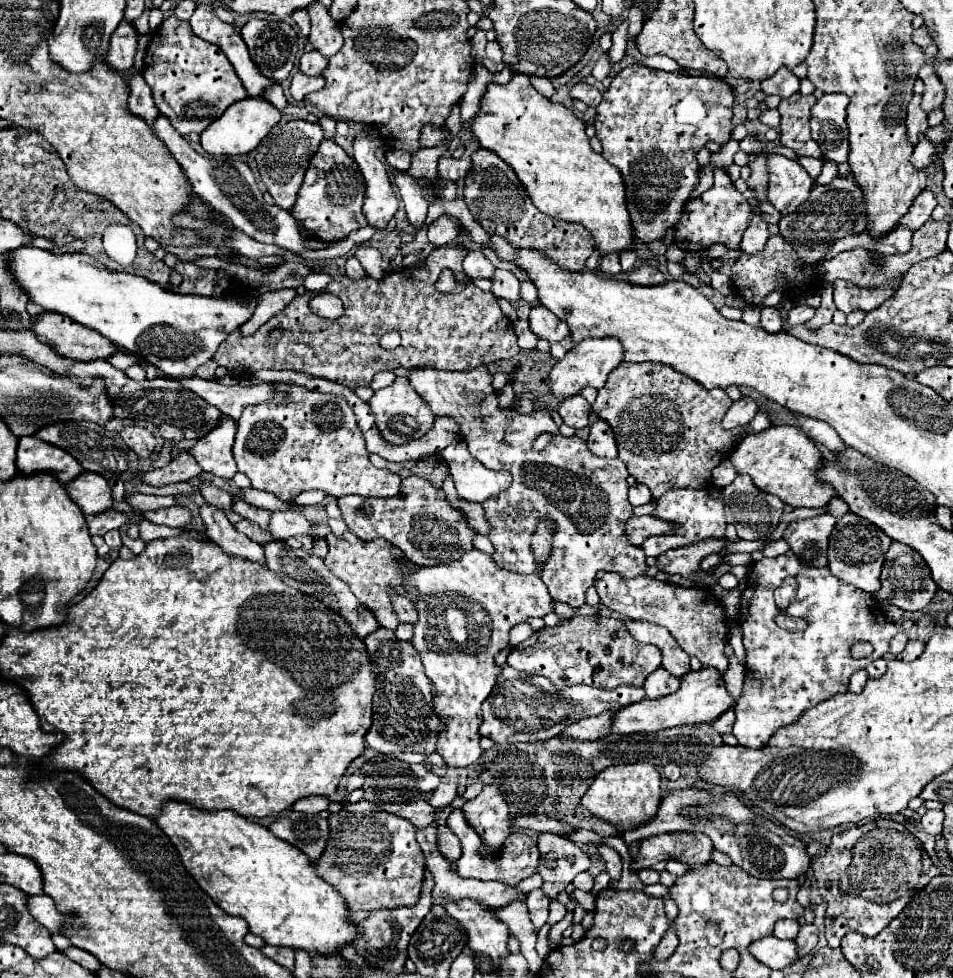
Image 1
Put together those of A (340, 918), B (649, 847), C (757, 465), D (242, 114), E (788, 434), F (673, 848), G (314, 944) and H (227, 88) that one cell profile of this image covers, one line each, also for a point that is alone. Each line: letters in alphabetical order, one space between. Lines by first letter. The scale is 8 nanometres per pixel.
A G
B F
C E
D
H

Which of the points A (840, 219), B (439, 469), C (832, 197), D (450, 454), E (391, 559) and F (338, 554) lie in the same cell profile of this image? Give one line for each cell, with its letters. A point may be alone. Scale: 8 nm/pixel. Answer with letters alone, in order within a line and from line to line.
A C
B
D
E F

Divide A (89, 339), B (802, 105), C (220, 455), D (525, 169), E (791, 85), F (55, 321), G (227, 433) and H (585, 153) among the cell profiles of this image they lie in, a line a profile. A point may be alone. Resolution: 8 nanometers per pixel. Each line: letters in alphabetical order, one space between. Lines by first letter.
A F
B
C G
D H
E

